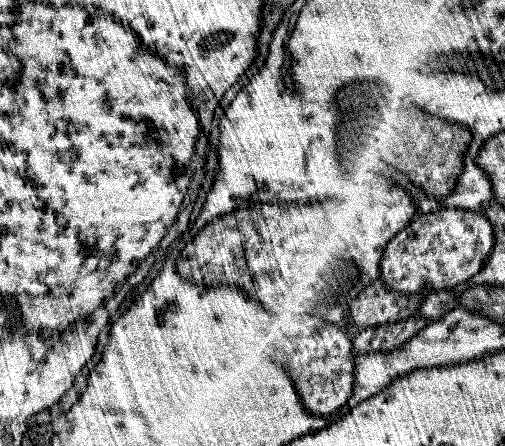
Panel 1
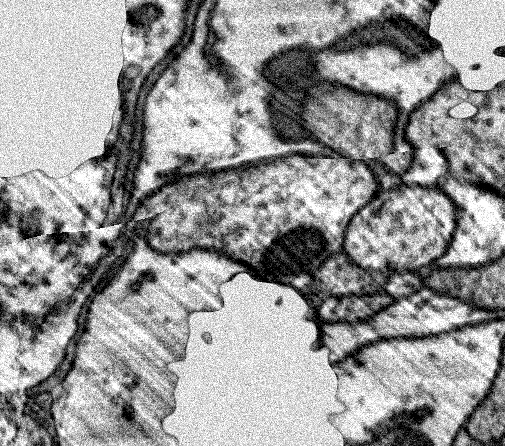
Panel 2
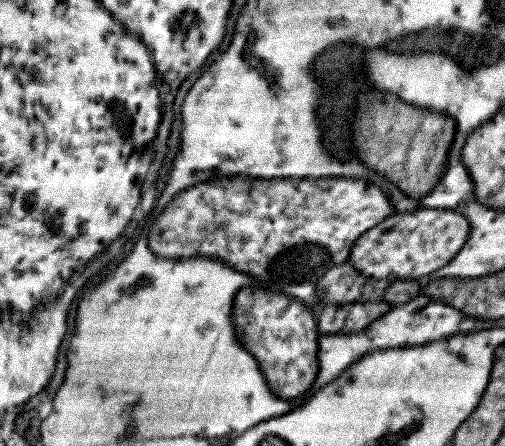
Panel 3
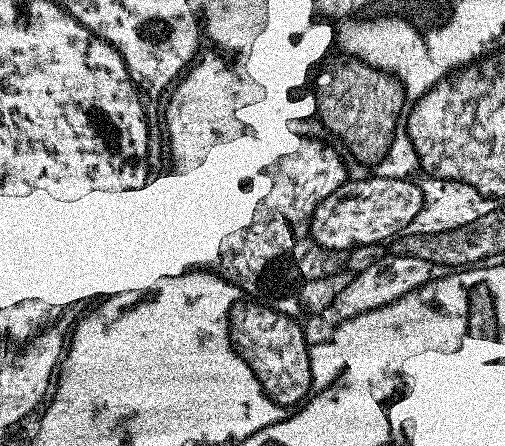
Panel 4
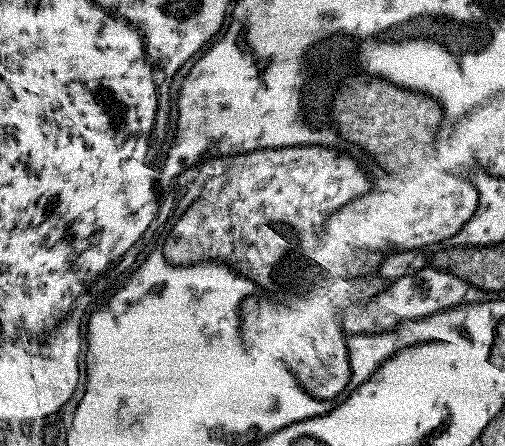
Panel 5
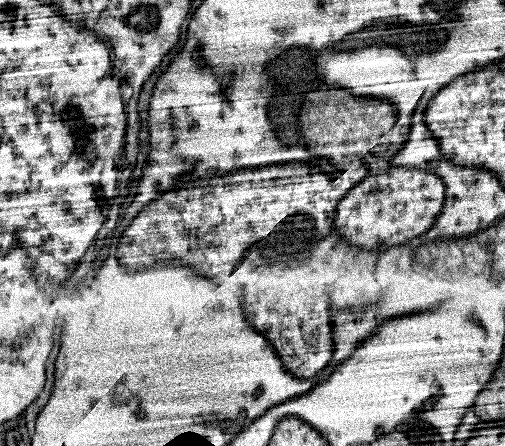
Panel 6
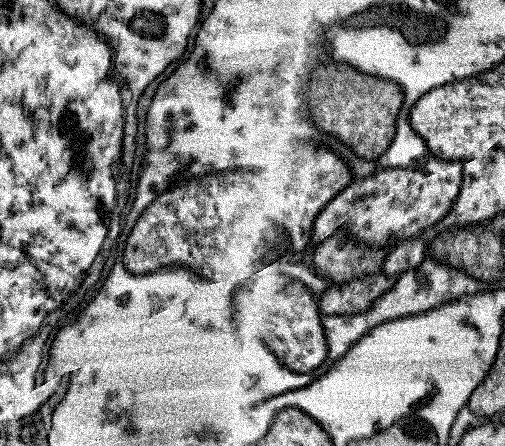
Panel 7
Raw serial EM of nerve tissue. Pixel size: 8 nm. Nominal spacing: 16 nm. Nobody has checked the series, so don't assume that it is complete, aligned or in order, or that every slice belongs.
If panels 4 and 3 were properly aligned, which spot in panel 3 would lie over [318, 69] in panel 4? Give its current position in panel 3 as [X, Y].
[355, 106]

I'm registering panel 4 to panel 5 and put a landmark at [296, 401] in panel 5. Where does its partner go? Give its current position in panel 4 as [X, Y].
[261, 407]

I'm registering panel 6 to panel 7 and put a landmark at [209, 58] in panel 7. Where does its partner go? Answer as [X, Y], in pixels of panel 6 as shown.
[202, 50]

